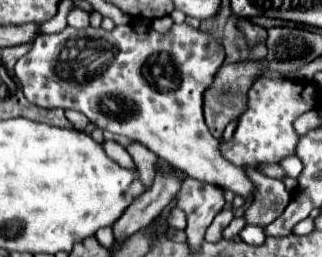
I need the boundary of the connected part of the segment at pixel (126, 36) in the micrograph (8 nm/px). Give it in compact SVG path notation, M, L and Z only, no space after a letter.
M144 21L120 25L114 31L104 29L72 29L66 27L54 35L40 35L32 43L32 51L16 63L16 77L22 83L24 97L40 107L76 109L84 113L96 127L130 137L146 145L162 161L186 173L192 179L206 181L224 191L232 191L242 199L254 199L256 185L246 175L244 167L232 165L220 153L218 139L212 137L204 123L204 91L212 85L218 69L224 63L224 47L210 35L182 23L172 25L170 35L150 29Z

